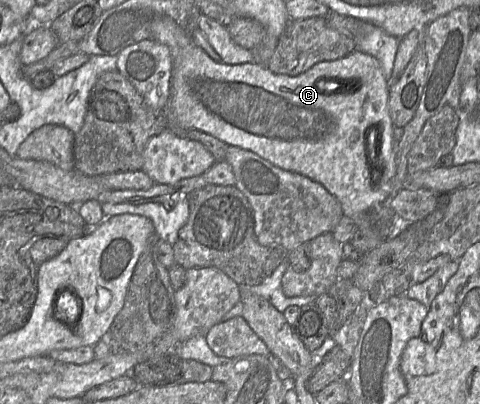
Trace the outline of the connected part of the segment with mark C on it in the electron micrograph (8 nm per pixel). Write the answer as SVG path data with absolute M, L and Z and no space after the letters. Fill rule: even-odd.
M158 16L153 19L151 23L151 38L166 45L171 52L170 109L173 119L179 126L210 134L227 145L237 146L254 152L277 167L304 175L320 183L339 201L344 215L350 218L363 216L363 214L373 211L375 207L379 207L387 200L391 193L393 178L397 170L393 139L394 124L389 112L388 80L383 73L380 62L375 57L359 50L354 50L347 56L337 60L319 62L297 76L288 76L274 74L266 66L255 62L237 65L215 62L202 48L193 42L191 34L186 33L174 19L168 16ZM370 157L380 160L381 166L386 166L388 180L385 184L384 180L376 180L375 175L373 175L373 169L370 166Z

